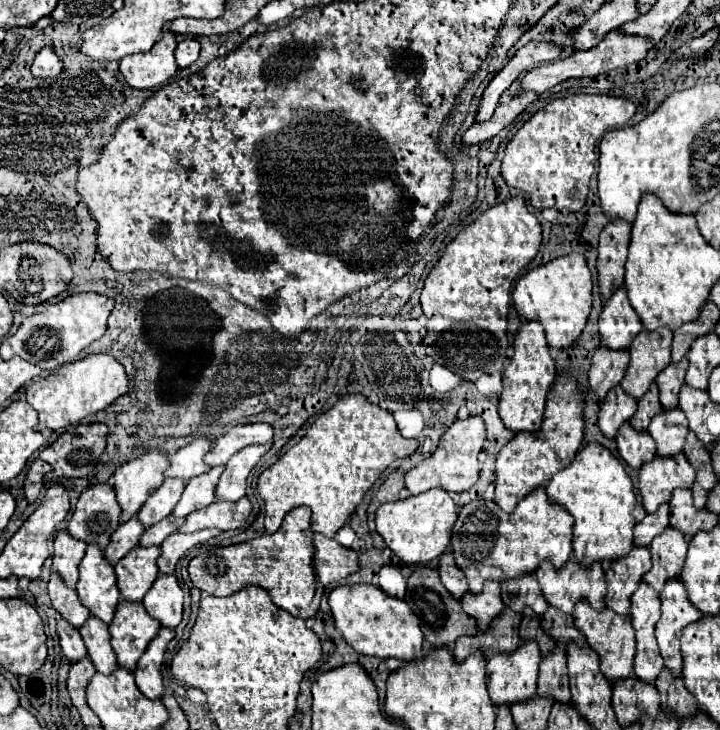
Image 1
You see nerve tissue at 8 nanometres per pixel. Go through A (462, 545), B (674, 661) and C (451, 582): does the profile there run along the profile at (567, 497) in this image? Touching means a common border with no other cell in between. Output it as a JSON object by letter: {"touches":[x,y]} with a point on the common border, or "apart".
{"A":{"touches":[567,513]},"B":"apart","C":"apart"}

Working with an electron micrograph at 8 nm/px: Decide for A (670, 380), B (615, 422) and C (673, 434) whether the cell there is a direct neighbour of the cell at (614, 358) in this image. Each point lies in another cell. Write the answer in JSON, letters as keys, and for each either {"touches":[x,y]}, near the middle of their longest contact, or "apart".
{"A":"apart","B":{"touches":[609,393]},"C":"apart"}

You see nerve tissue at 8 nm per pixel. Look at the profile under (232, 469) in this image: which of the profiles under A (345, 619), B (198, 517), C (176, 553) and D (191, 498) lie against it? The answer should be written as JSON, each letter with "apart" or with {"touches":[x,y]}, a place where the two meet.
{"A":"apart","B":{"touches":[231,500]},"C":"apart","D":{"touches":[217,482]}}

